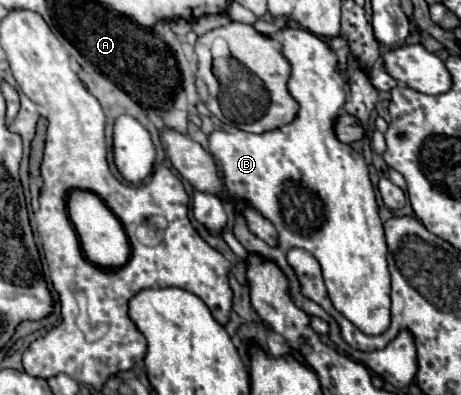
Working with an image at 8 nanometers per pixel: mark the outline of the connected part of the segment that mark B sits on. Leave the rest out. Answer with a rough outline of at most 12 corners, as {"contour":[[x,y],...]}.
{"contour":[[281,32],[297,118],[209,134],[247,252],[321,266],[339,314],[391,322],[387,242],[363,158],[335,136],[345,78],[327,42]]}

